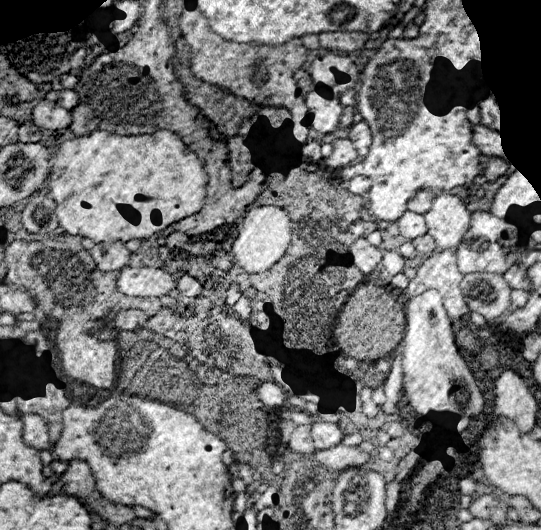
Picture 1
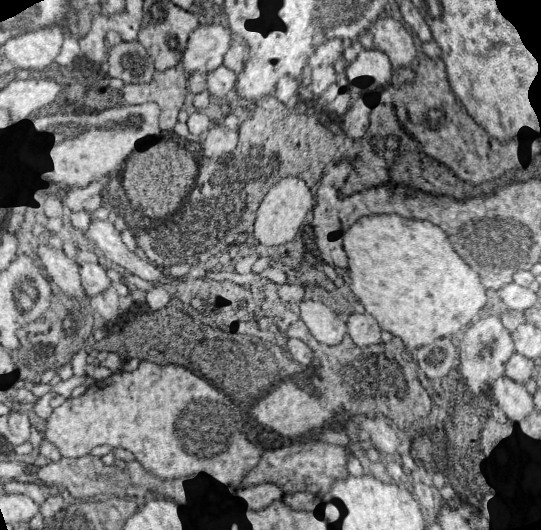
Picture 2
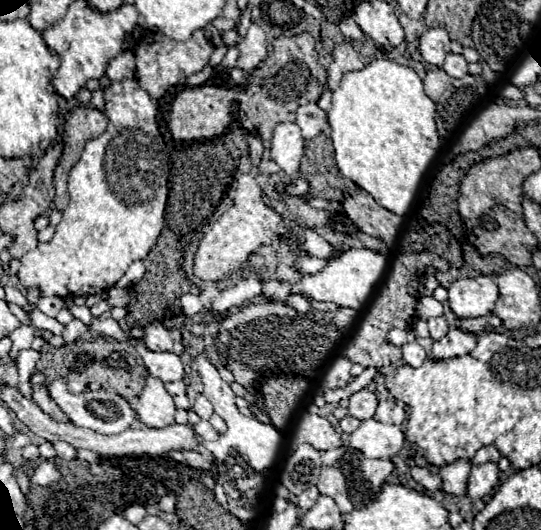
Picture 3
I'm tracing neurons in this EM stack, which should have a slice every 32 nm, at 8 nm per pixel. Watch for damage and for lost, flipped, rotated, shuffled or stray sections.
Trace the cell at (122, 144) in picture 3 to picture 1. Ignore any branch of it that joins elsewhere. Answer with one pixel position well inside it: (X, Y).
(140, 451)

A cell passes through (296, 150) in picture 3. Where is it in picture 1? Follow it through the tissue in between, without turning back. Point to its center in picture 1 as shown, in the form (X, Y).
(145, 280)

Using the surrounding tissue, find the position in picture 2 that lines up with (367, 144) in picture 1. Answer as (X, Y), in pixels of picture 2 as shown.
(319, 53)

